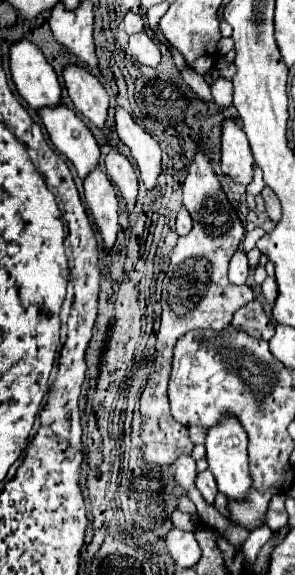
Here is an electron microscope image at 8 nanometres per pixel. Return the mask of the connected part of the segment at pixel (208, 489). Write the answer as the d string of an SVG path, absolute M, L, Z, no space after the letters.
M205 470L205 472L197 474L195 486L197 486L197 490L201 492L201 496L203 496L203 500L205 500L207 504L213 504L213 502L215 502L217 488L215 488L215 478L211 476L211 472L209 472L209 470Z

